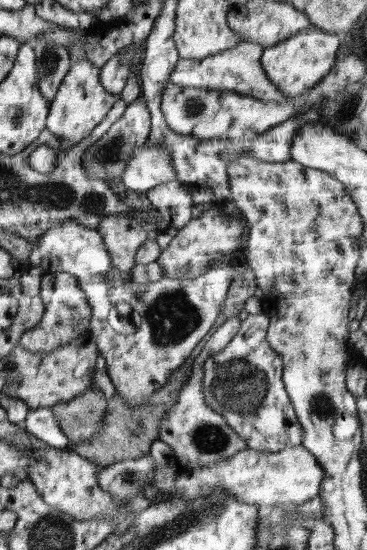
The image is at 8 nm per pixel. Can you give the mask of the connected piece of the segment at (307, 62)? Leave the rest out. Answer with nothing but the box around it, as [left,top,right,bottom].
[261,26,343,97]

